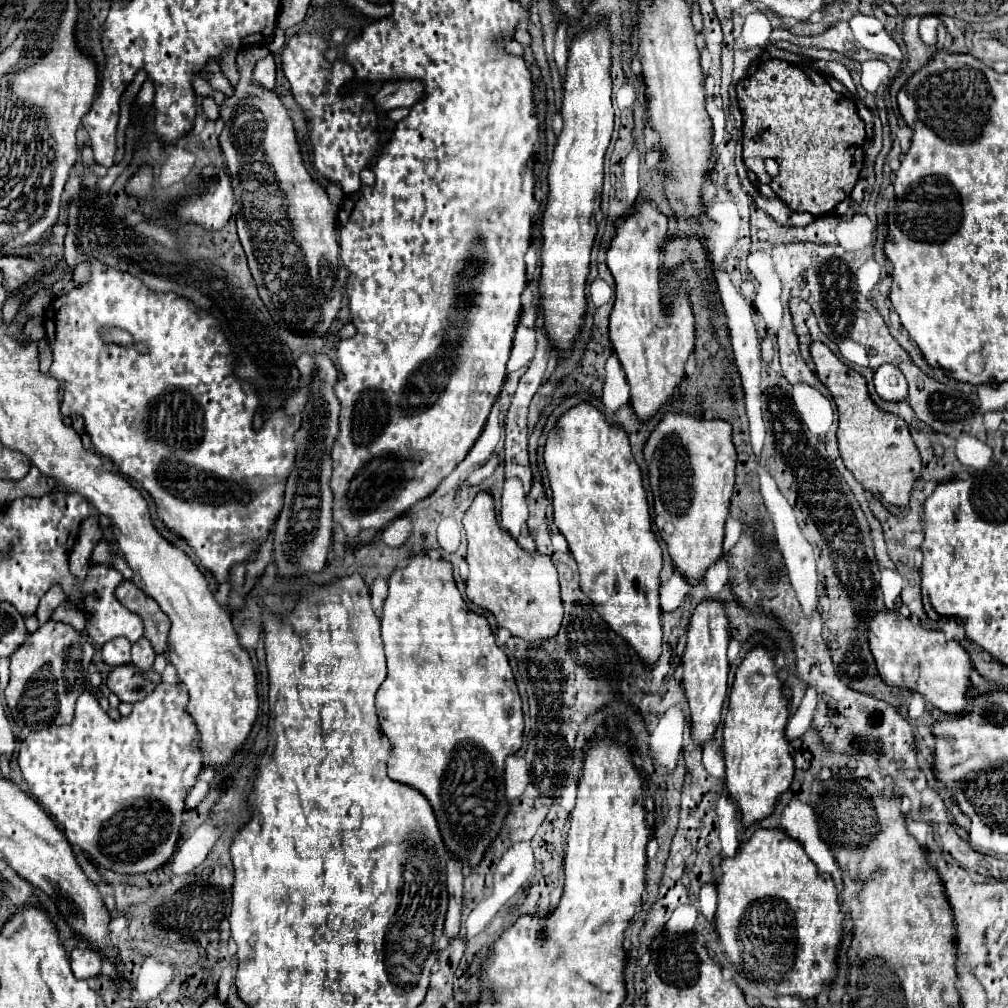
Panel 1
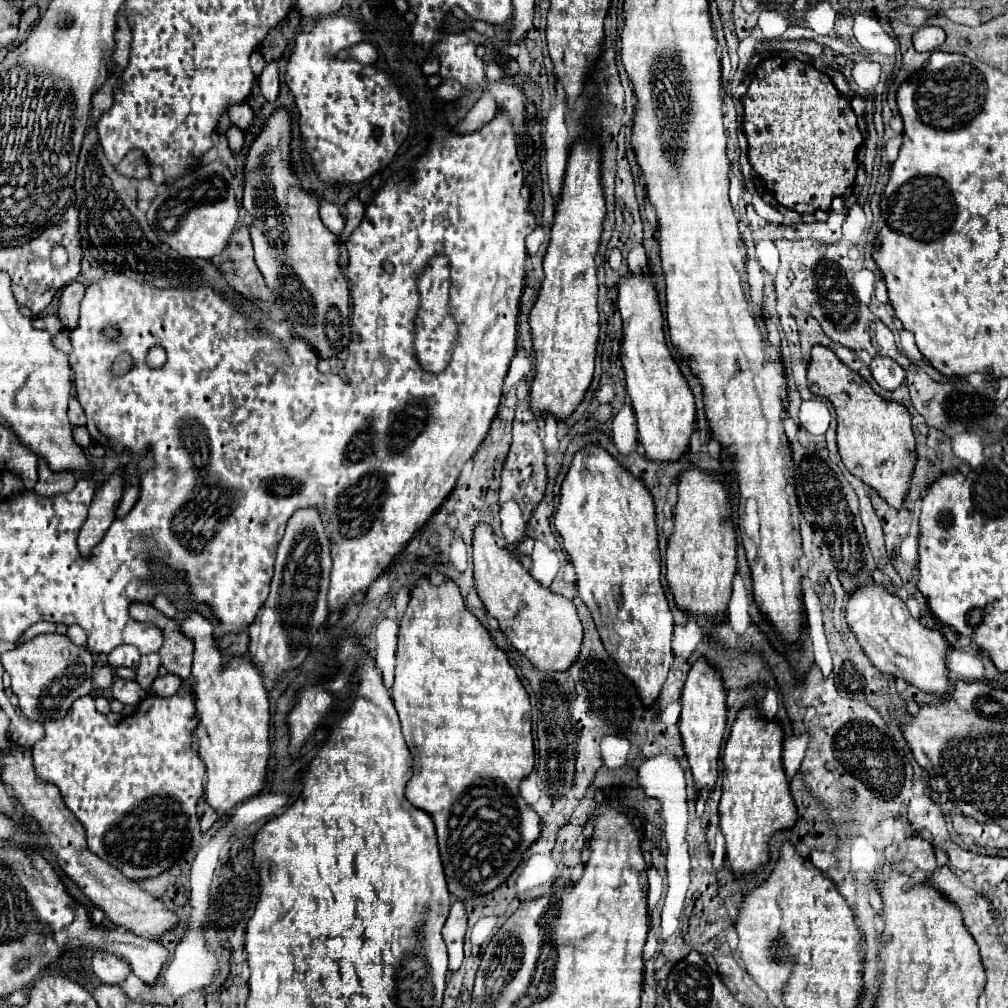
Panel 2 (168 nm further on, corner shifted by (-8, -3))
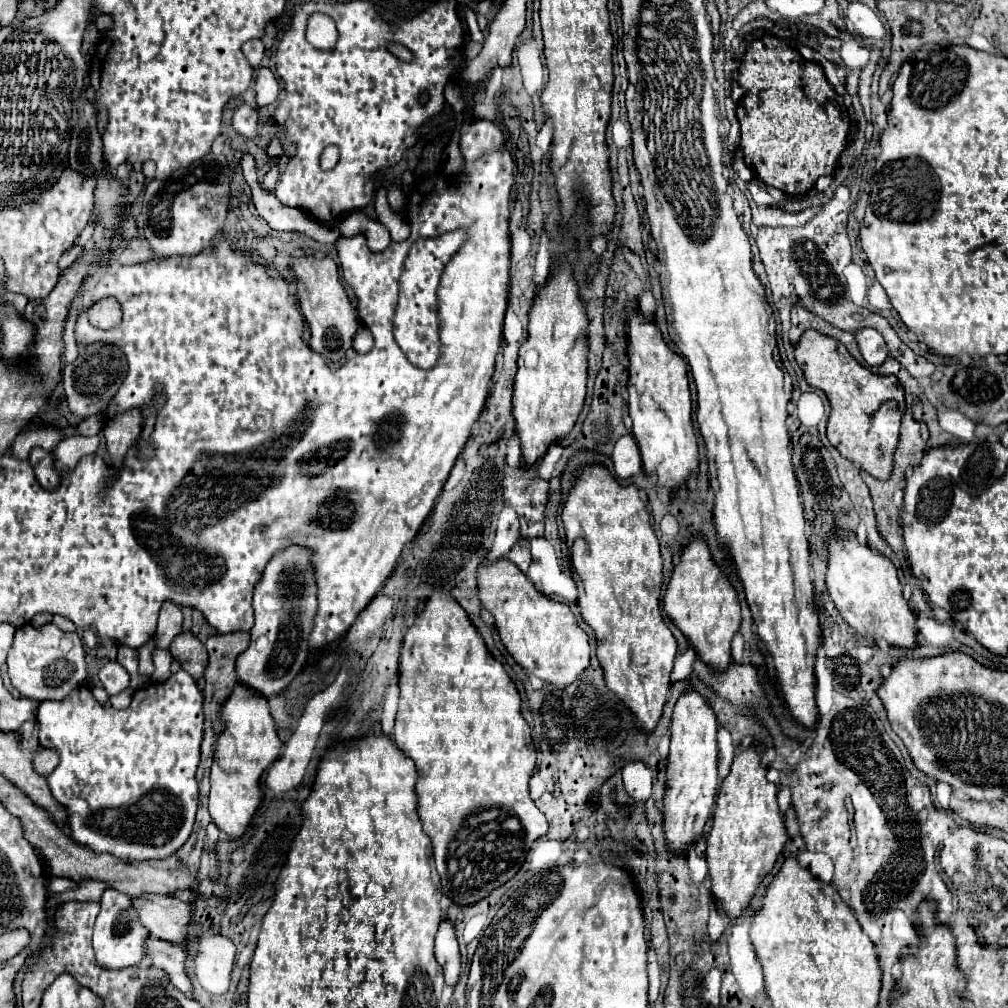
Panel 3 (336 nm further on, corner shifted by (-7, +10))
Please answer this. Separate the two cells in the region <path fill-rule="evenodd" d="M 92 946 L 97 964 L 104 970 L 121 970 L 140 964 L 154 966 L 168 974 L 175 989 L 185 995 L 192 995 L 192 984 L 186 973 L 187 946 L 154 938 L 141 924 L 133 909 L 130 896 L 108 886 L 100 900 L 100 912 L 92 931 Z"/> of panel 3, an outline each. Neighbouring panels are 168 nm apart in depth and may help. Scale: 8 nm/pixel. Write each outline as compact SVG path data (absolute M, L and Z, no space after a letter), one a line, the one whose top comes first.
M108 886L100 900L100 912L92 931L92 946L97 964L104 970L121 970L143 964L144 943L149 930L141 924L133 909L130 896Z
M149 936L144 943L143 964L154 966L168 974L175 989L192 995L192 984L186 973L187 946Z

